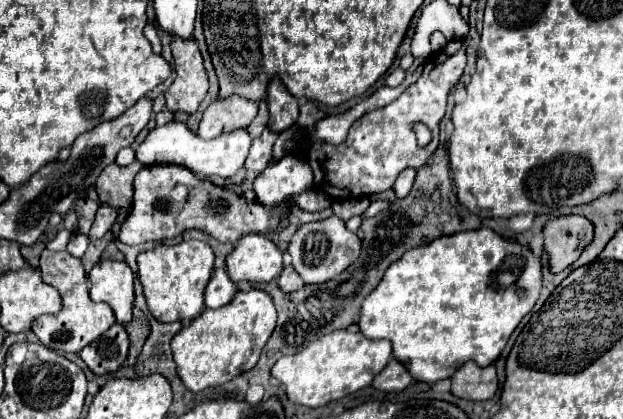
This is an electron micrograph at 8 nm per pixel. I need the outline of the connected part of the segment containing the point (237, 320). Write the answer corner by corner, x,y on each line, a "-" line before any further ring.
252,288
248,292
238,292
232,304
216,310
206,308
198,318
192,320
188,328
182,328
170,342
180,380
190,392
202,392
210,386
220,386
252,370
274,326
276,308
272,304
272,298
262,290

